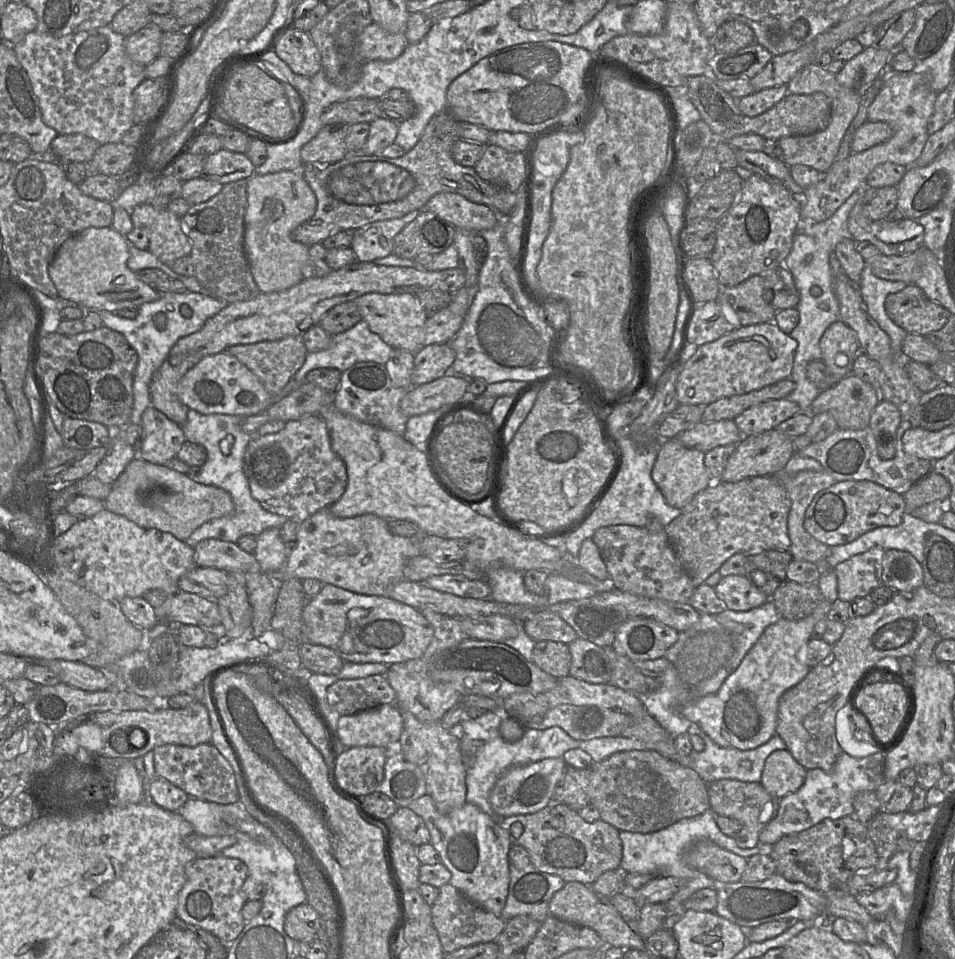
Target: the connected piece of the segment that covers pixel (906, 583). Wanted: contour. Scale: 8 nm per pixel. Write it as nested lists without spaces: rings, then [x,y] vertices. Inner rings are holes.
[[[885,550],[882,563],[882,582],[899,591],[911,591],[923,585],[923,569],[915,557],[904,550]]]

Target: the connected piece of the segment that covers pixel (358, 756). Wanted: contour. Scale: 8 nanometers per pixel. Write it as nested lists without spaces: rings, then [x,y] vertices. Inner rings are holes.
[[[350,747],[338,754],[333,764],[333,781],[344,793],[363,797],[378,790],[384,777],[388,749]]]

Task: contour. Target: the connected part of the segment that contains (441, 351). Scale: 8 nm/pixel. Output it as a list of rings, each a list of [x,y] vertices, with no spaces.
[[[451,343],[421,347],[414,353],[411,385],[418,386],[448,375],[454,360],[455,352]]]

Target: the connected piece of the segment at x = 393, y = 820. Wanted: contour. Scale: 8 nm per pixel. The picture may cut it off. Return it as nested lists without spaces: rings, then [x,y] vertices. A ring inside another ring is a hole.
[[[398,807],[386,821],[391,837],[396,833],[415,847],[430,843],[430,833],[423,819],[409,807]]]

